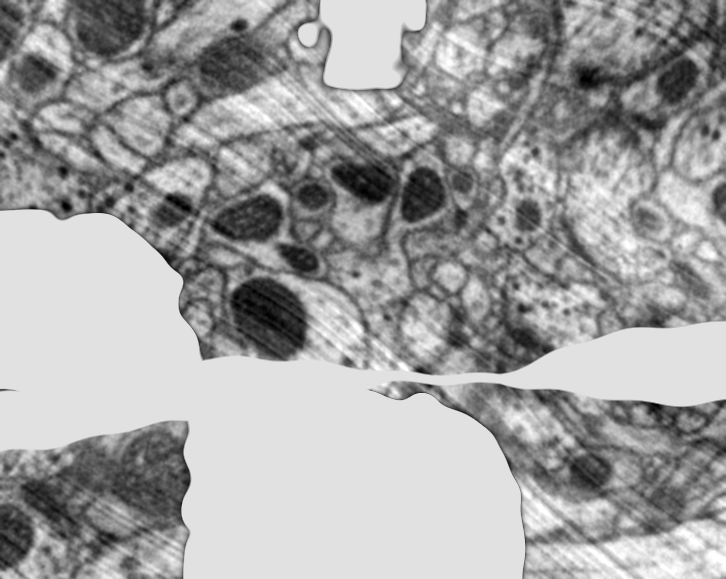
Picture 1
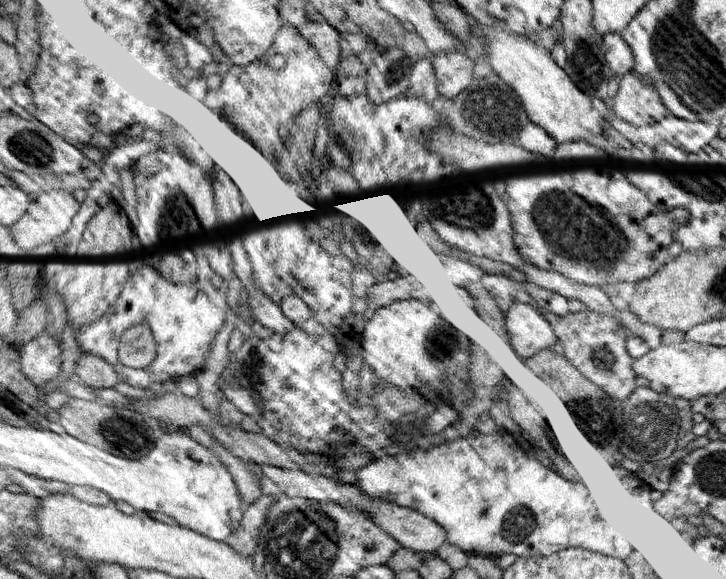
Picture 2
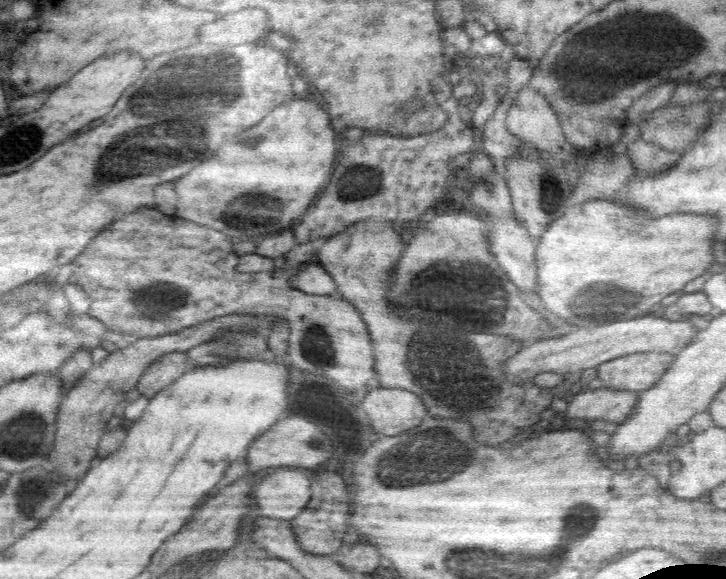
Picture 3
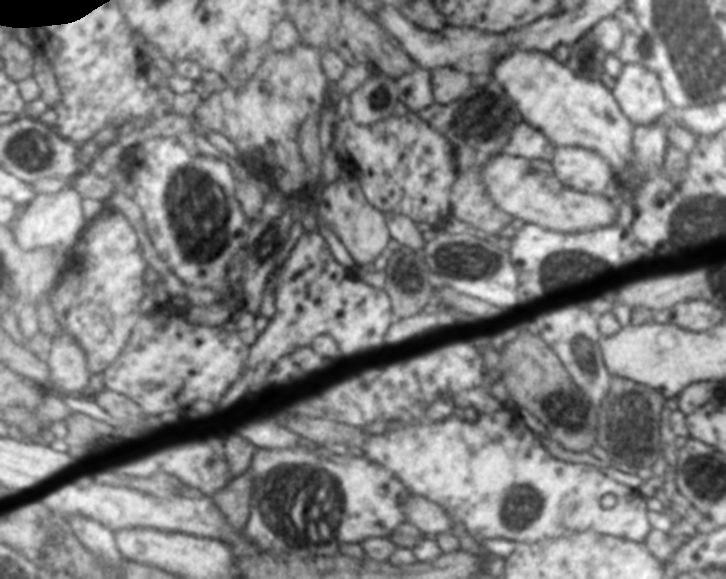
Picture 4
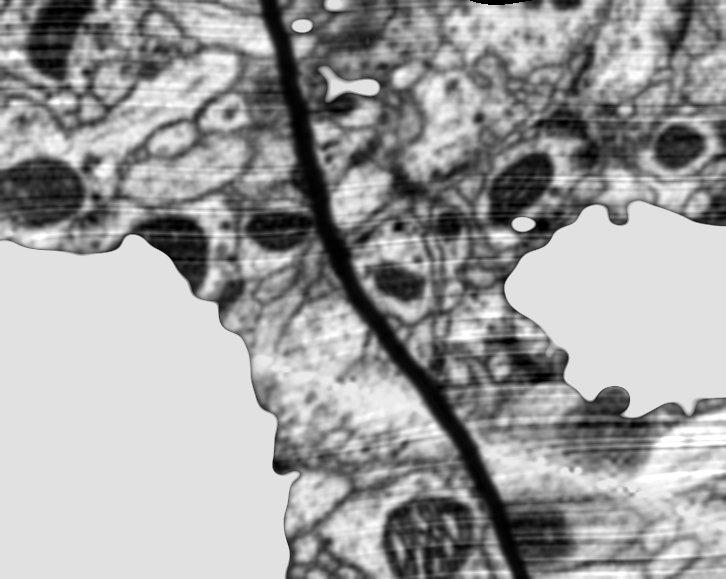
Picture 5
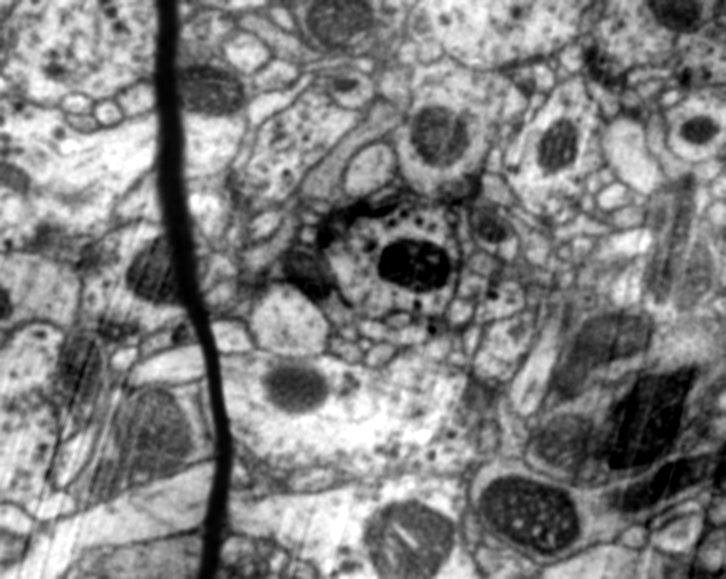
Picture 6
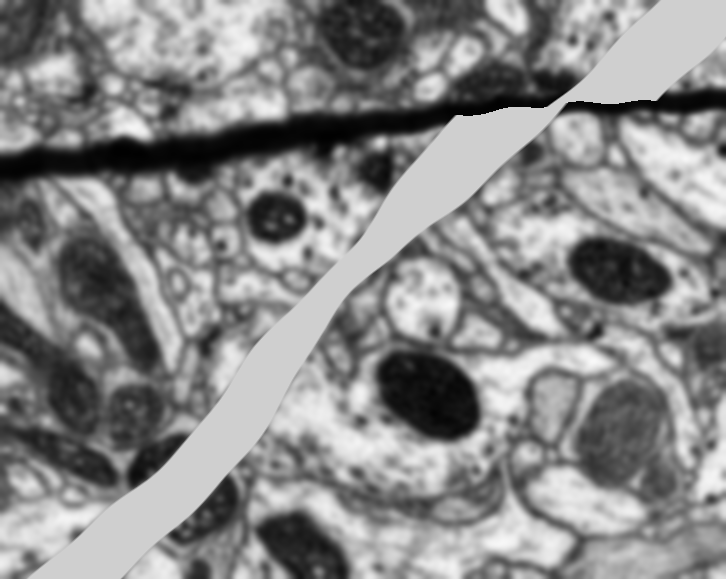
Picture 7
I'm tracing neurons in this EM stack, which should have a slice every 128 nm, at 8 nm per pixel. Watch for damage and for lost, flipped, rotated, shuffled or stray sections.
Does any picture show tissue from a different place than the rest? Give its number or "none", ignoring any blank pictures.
3

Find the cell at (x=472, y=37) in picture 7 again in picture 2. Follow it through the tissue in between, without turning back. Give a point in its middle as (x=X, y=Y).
(x=454, y=73)

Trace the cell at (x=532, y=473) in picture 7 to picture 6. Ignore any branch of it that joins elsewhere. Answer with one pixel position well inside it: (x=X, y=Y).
(x=169, y=507)

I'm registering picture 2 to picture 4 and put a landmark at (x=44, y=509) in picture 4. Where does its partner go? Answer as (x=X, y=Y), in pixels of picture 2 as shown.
(x=60, y=534)

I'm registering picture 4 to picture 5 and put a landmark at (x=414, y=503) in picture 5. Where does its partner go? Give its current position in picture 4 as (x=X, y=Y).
(x=311, y=468)

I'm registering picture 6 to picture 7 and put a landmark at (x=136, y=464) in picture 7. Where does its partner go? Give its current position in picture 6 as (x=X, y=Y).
(x=567, y=505)

